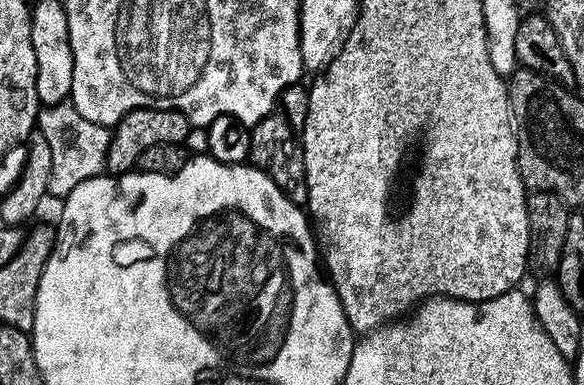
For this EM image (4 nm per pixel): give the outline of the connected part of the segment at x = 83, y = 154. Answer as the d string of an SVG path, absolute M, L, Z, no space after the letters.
M74 104L46 111L41 118L41 129L45 136L49 136L49 144L53 147L56 187L74 188L83 182L104 177L112 169L110 166L117 155L116 131L106 130L85 120Z

